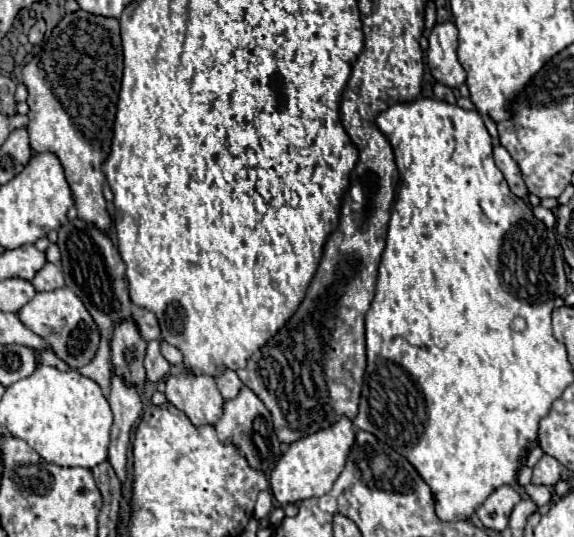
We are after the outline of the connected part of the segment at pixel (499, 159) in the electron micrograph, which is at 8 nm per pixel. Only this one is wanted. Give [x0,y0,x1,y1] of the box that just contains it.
[493,146,527,198]

